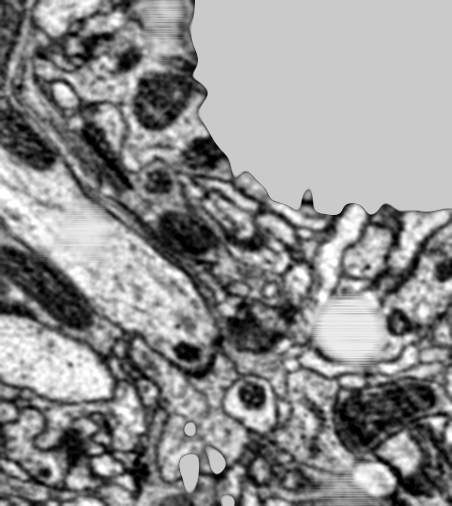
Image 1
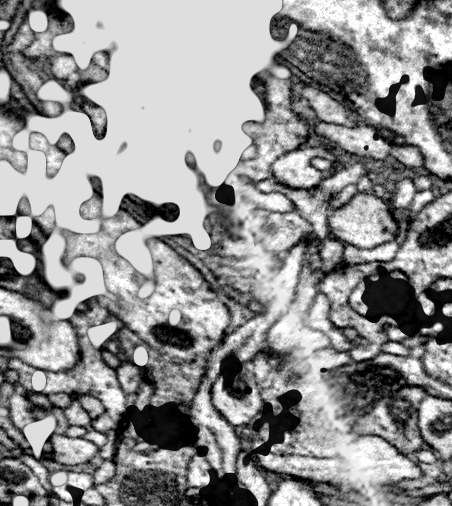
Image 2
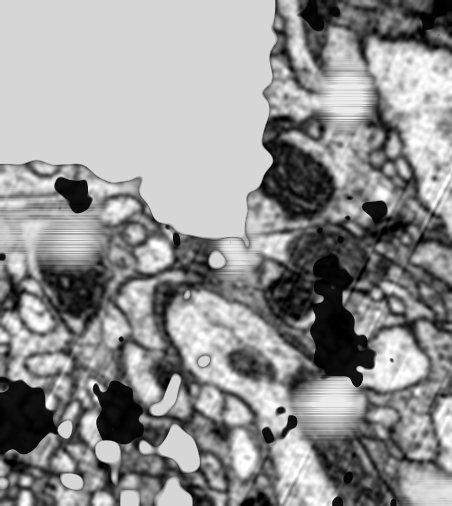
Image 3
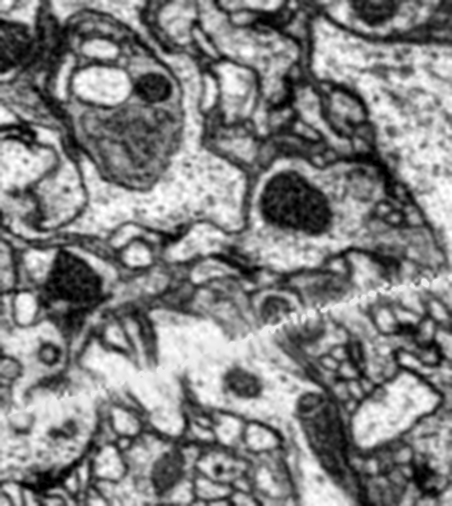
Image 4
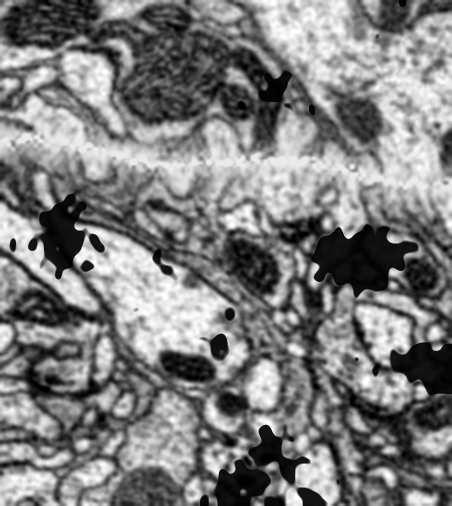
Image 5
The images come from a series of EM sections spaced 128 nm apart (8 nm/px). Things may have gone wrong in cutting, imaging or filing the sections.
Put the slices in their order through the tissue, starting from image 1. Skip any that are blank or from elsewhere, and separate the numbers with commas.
1, 2, 5, 4, 3

